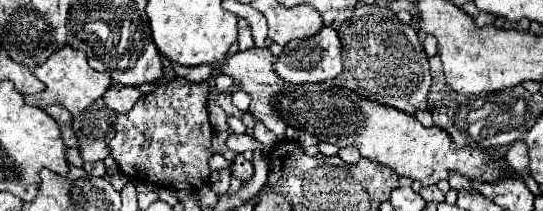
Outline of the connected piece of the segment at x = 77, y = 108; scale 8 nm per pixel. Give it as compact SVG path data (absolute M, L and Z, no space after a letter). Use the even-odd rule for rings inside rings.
M64 45L60 51L56 51L56 55L48 57L48 61L36 65L34 75L46 85L46 89L38 95L30 95L26 97L28 105L36 105L36 107L46 107L46 105L54 105L60 103L64 105L72 115L78 115L80 111L84 111L88 105L92 105L98 97L102 97L102 93L110 87L110 75L108 73L98 73L88 65L86 53L72 49L70 45Z

